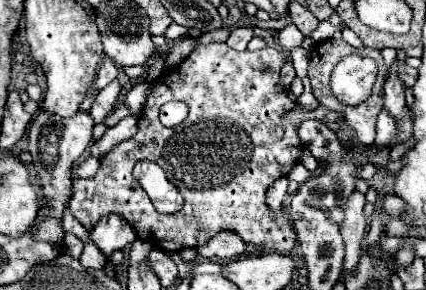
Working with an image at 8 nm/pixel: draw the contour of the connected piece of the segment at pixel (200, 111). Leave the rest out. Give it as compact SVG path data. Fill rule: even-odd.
M225 42L221 44L201 44L195 48L177 68L167 68L153 84L153 92L147 98L143 112L139 116L139 132L113 146L103 158L99 158L99 170L93 178L75 180L73 182L73 198L69 202L71 214L87 228L95 228L99 218L107 214L117 214L135 228L135 234L143 240L149 240L157 248L165 252L179 252L183 248L195 248L207 244L217 232L233 230L237 232L245 244L255 244L269 252L283 252L285 256L291 254L295 246L295 230L291 228L289 214L279 210L279 214L271 212L265 202L267 188L281 176L287 176L289 170L301 162L301 154L305 150L303 142L297 136L297 128L303 120L319 120L329 124L333 130L341 128L343 112L333 112L329 108L315 108L305 110L295 104L285 90L279 88L279 70L285 62L285 52L277 48L263 48L257 52L237 52L229 48ZM170 100L181 100L189 106L189 116L183 124L175 128L165 128L159 122L160 107ZM139 160L157 162L167 178L181 190L185 198L185 206L181 212L175 214L159 214L153 208L151 198L141 188L137 178L131 174L133 166Z

